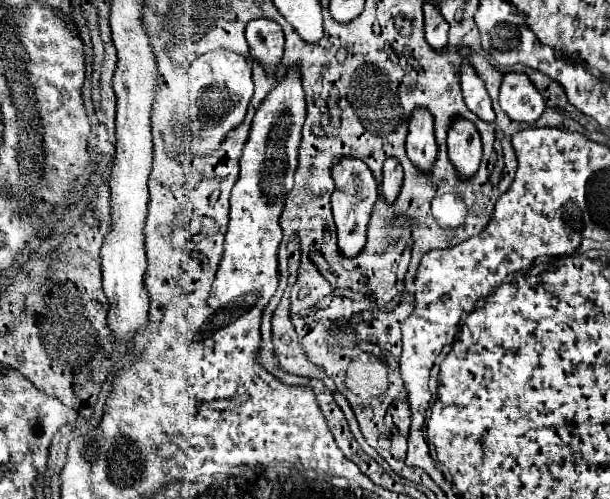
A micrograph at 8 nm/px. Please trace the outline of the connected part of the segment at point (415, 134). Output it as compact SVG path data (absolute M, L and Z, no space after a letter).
M415 109L409 117L407 157L419 167L429 171L437 157L433 115L427 109Z

